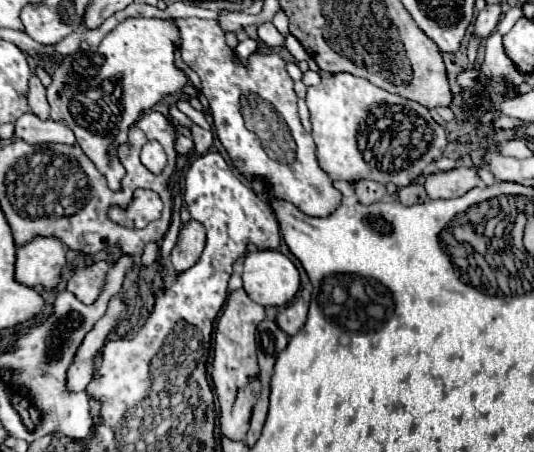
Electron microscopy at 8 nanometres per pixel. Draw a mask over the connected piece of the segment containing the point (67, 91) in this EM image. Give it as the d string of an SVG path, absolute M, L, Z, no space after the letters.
M128 17L126 21L118 23L98 47L90 47L86 53L76 51L60 63L60 67L52 75L52 85L48 87L48 103L50 103L50 117L54 121L64 121L76 133L78 145L84 153L92 159L98 171L106 177L108 187L112 191L122 189L122 177L126 169L112 169L112 155L116 145L128 143L128 131L138 121L138 117L152 109L162 97L178 93L188 77L176 65L176 49L180 49L182 39L178 33L178 25L174 19L158 19L158 17Z

